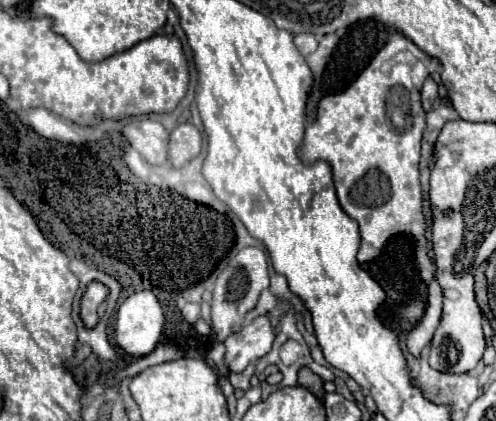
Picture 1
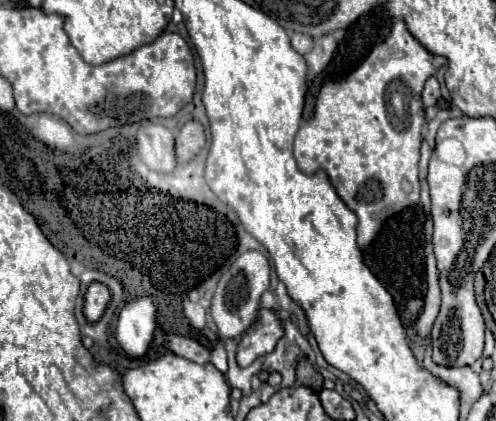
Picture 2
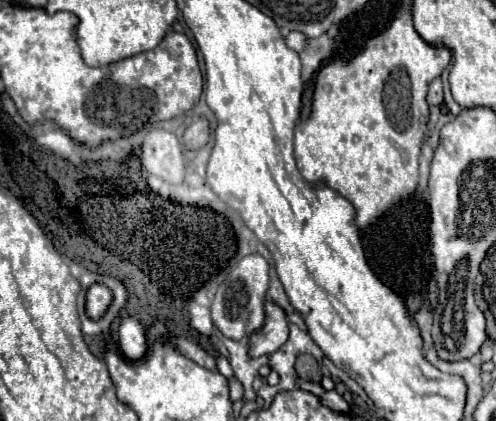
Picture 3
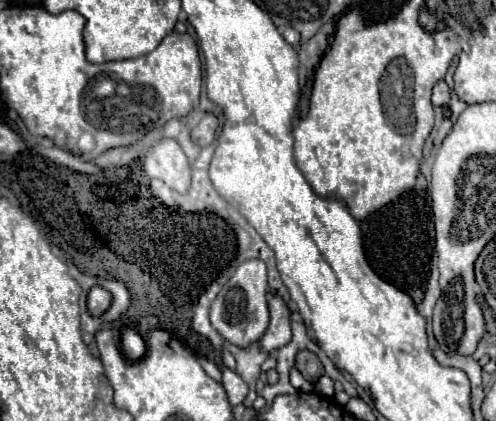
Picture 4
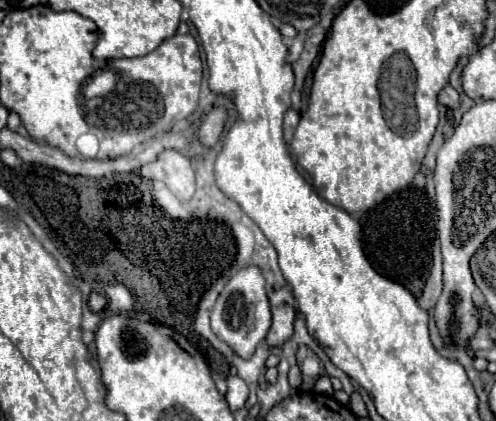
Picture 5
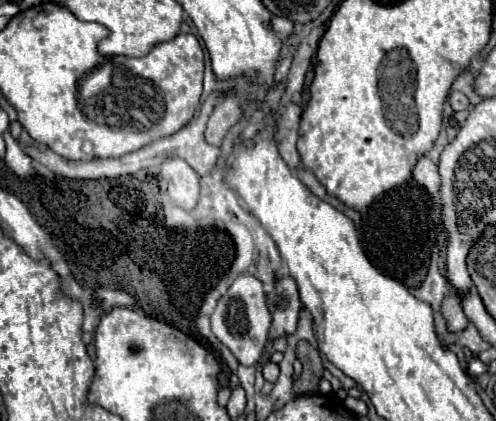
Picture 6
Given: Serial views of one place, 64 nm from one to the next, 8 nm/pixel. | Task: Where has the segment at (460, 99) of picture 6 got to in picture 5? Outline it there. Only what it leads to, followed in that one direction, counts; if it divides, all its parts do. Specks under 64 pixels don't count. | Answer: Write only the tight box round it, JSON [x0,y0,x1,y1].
[438,86,460,110]

